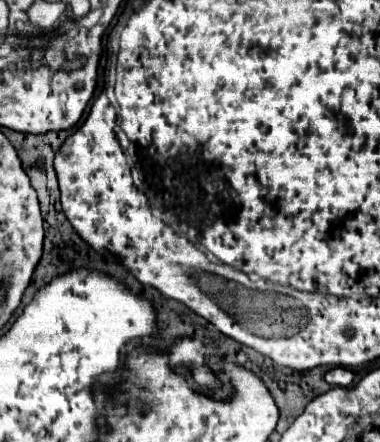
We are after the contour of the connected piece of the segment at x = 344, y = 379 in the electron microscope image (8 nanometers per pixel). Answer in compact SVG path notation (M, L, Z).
M332 367L326 371L324 379L330 383L330 385L350 385L354 381L354 373L350 369L344 369L344 367Z

